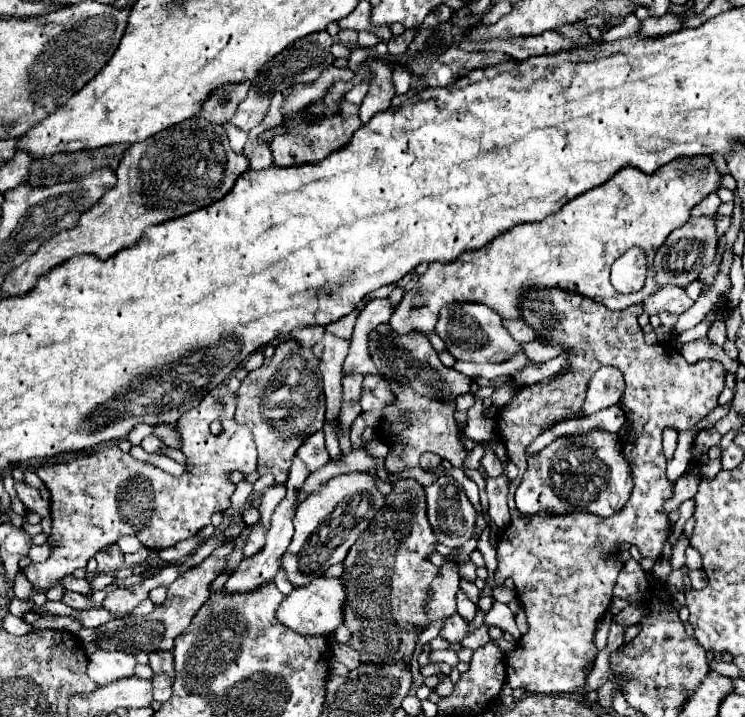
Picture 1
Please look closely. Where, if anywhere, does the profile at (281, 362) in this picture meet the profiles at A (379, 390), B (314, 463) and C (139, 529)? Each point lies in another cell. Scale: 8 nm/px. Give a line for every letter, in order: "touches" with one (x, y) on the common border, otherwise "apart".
A: apart
B: touches (305, 438)
C: touches (249, 429)

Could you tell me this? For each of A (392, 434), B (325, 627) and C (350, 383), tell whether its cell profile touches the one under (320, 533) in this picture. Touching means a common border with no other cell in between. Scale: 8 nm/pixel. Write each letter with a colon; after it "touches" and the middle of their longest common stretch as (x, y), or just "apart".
A: apart
B: touches (306, 584)
C: apart

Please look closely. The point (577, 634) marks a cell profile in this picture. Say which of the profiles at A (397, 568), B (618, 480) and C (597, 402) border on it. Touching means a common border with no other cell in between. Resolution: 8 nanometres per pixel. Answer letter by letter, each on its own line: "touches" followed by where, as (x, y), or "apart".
A: apart
B: touches (576, 511)
C: touches (589, 382)

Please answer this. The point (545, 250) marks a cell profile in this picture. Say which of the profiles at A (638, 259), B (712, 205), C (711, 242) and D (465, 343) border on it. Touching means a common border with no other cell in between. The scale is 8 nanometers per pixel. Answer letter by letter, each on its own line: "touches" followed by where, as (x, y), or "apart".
A: touches (615, 260)
B: touches (700, 201)
C: touches (668, 235)
D: touches (468, 302)

